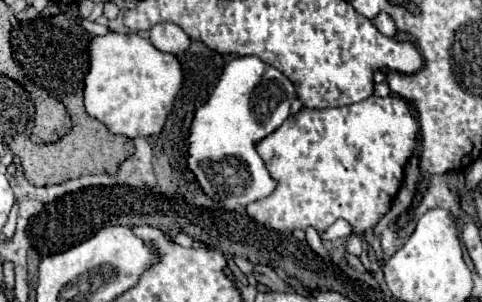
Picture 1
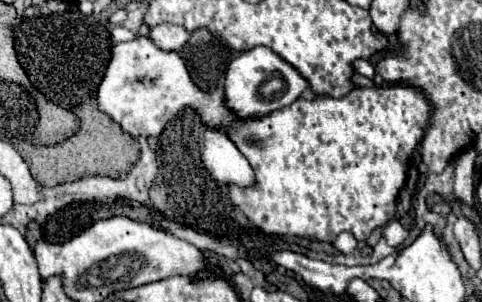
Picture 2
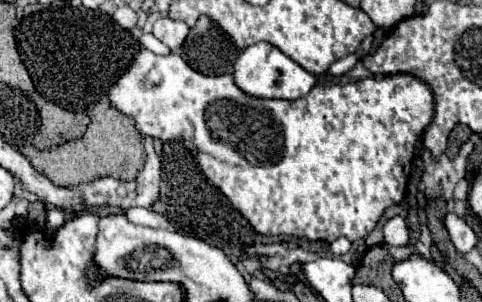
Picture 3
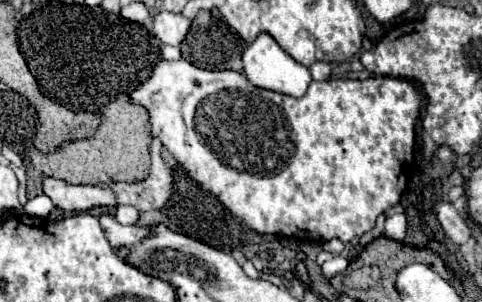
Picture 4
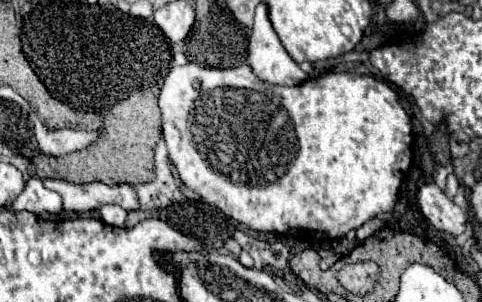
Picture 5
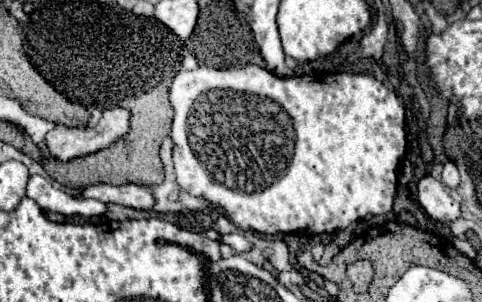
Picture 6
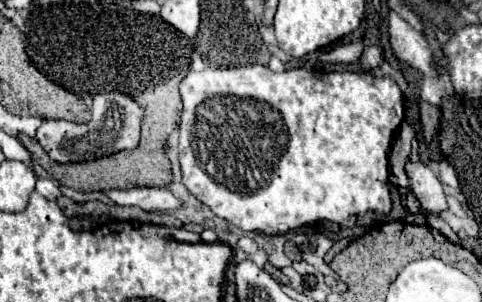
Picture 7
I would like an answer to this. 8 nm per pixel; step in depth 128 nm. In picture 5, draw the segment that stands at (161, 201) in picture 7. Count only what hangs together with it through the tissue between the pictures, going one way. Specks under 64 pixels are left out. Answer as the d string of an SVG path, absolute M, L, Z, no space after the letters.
M44 180L44 186L62 196L64 210L68 212L86 212L106 204L120 204L124 210L138 208L136 194L132 192L132 186L128 184L108 186L102 182L72 184L66 180Z

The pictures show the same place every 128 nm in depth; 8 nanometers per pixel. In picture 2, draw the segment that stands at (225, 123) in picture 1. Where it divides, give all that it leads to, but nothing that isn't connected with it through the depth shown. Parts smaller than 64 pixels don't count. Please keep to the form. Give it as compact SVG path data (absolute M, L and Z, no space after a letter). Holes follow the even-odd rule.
M256 46L248 52L242 52L228 64L224 82L224 106L240 120L264 118L280 108L290 106L306 88L308 82L296 72L296 68L292 68L272 50ZM204 126L202 164L220 188L250 188L256 184L254 168L222 128Z

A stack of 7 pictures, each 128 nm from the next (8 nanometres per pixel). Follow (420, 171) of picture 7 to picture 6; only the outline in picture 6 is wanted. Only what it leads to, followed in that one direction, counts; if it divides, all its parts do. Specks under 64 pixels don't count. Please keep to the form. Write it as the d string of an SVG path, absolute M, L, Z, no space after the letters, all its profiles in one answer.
M424 176L418 182L418 202L426 210L426 214L442 224L452 224L460 218L460 204L446 192L440 180L432 176Z

